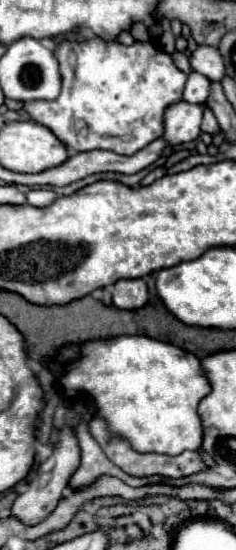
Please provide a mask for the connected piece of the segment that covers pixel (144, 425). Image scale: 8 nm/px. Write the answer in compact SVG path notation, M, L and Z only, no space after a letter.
M121 335L113 339L85 341L79 349L79 359L67 363L59 379L67 397L77 397L81 393L89 395L105 419L111 435L123 437L135 451L147 453L167 453L179 455L183 451L197 451L203 439L201 419L197 415L199 401L209 393L209 381L201 371L199 359L171 343L155 341L147 335Z

